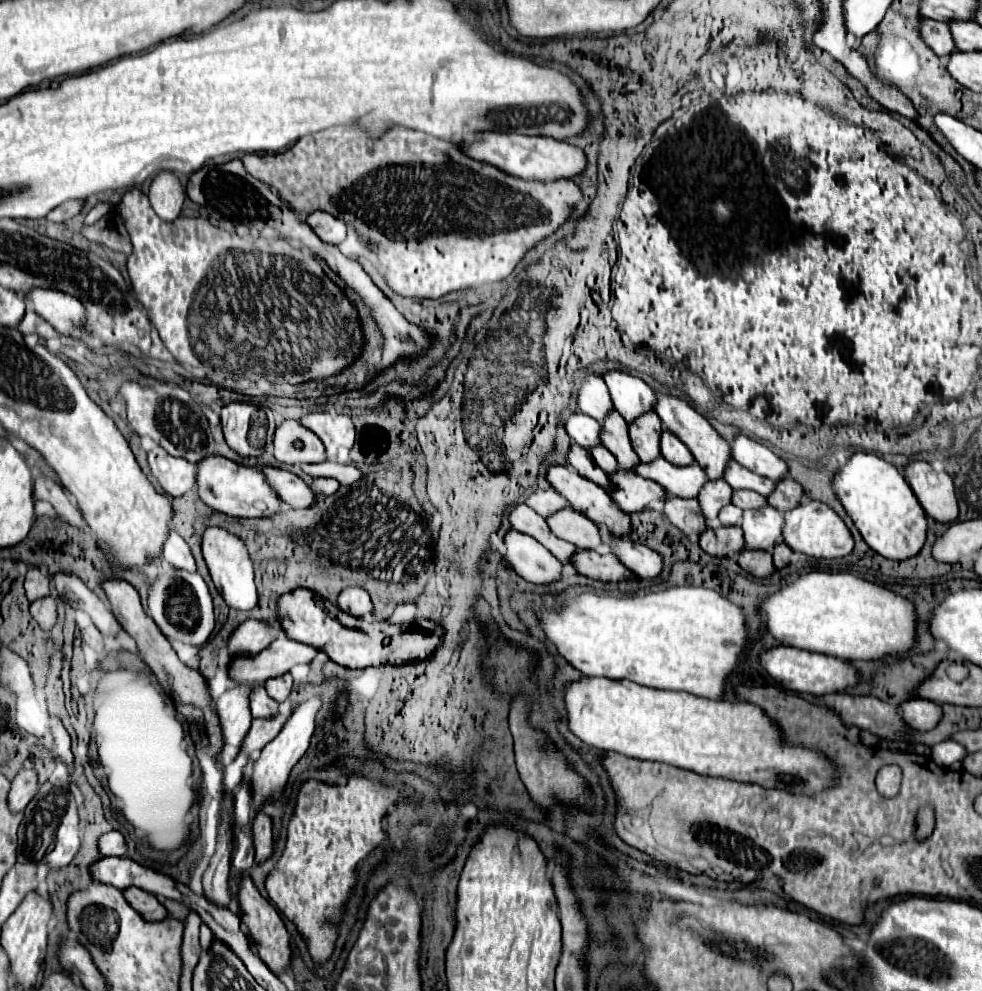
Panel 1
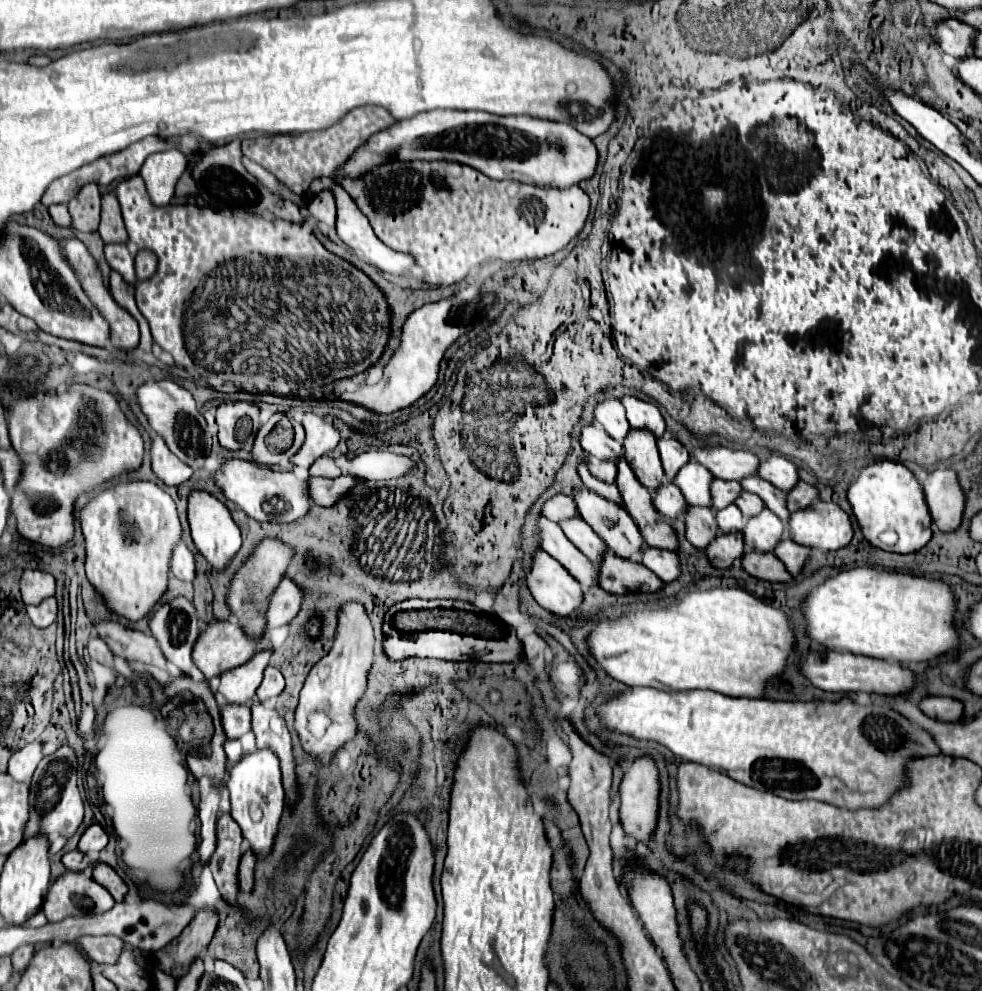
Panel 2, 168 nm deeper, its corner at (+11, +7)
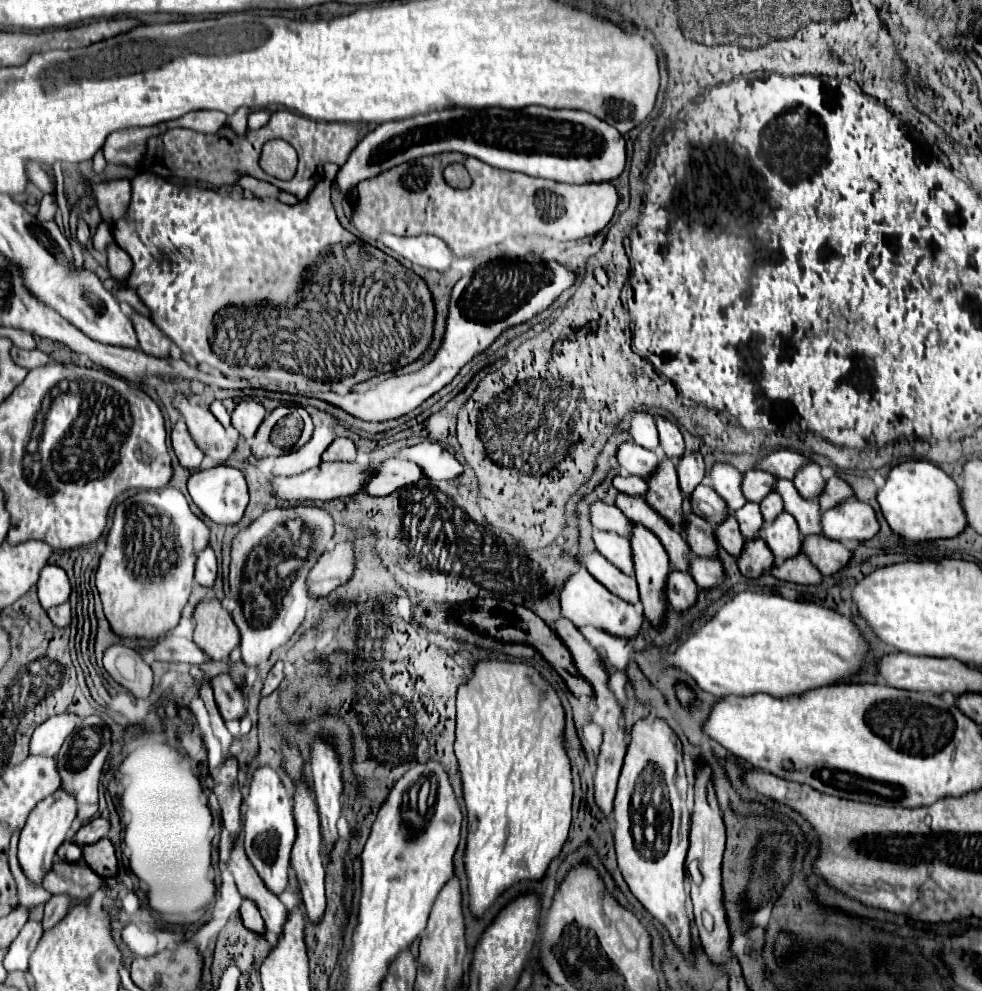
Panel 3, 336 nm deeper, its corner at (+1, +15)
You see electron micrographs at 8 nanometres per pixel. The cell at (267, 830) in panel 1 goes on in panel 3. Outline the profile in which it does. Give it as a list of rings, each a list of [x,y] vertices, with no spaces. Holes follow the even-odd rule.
[[[243,900],[243,906],[241,906],[241,918],[243,918],[243,924],[247,930],[255,932],[255,934],[265,934],[265,924],[261,920],[261,914],[259,910],[253,906],[251,900]]]

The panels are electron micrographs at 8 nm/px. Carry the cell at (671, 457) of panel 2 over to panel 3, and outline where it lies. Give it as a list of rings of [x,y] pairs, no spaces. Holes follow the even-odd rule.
[[[687,452],[679,462],[677,462],[677,474],[679,474],[679,488],[683,496],[689,496],[697,484],[705,478],[705,464],[699,452]]]

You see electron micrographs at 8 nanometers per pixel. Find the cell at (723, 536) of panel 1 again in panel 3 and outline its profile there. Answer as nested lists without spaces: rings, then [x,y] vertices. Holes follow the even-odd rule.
[[[755,538],[747,540],[743,554],[737,558],[737,562],[743,576],[759,578],[761,574],[769,572],[769,568],[773,568],[775,556],[769,552],[769,546],[761,538]]]

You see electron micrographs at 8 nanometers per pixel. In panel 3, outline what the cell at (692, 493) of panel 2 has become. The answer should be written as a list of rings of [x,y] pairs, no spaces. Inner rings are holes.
[[[715,464],[713,470],[709,472],[709,478],[713,482],[715,492],[727,502],[731,512],[735,512],[747,504],[747,500],[741,492],[743,474],[737,468],[733,468],[731,464]]]

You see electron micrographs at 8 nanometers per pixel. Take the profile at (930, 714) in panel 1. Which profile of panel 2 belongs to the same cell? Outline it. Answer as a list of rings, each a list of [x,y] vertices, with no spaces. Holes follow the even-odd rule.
[[[927,696],[919,700],[919,710],[935,720],[941,722],[955,722],[963,714],[963,704],[953,698],[943,698],[943,696]]]

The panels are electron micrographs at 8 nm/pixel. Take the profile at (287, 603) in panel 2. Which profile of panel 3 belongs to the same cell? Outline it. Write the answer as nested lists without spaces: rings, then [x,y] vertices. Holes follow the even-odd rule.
[[[339,542],[331,552],[323,554],[309,574],[309,590],[317,596],[327,596],[351,580],[355,570],[353,542]]]

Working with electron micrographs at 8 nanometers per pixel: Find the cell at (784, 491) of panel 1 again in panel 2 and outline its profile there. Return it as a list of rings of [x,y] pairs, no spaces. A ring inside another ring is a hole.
[[[799,480],[789,492],[787,492],[787,510],[795,512],[795,510],[803,510],[809,504],[813,504],[817,500],[817,488],[809,486],[807,482]]]

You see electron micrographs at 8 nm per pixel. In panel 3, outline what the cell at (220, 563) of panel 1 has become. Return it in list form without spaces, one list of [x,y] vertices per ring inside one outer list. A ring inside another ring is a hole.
[[[217,464],[217,466],[205,468],[205,470],[193,472],[189,476],[187,488],[189,488],[193,502],[199,506],[199,510],[205,516],[209,516],[213,522],[219,522],[219,524],[239,522],[247,508],[247,502],[249,502],[249,492],[247,492],[247,482],[245,482],[243,472],[237,468],[231,468],[227,464]]]

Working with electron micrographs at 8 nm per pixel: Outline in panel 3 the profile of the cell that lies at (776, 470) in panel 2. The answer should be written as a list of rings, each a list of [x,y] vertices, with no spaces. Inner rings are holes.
[[[809,462],[797,472],[793,484],[797,492],[801,492],[801,496],[805,496],[807,500],[817,500],[821,488],[825,488],[825,478],[821,476],[821,468],[815,462]]]

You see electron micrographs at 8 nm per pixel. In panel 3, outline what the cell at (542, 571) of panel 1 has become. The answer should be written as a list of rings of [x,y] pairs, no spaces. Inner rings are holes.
[[[583,566],[565,582],[561,590],[561,614],[577,626],[591,626],[619,638],[635,638],[643,624],[643,614],[633,604],[613,596],[601,582],[597,582]]]

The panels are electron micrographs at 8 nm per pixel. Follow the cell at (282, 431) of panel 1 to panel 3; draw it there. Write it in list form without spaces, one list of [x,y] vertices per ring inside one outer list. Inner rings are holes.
[[[283,406],[283,408],[277,408],[273,414],[269,414],[269,416],[263,420],[261,428],[257,430],[255,444],[253,444],[253,456],[255,456],[255,458],[265,458],[265,456],[279,456],[279,454],[283,454],[283,450],[277,448],[277,446],[273,446],[271,440],[269,440],[269,434],[271,434],[273,426],[279,422],[279,418],[283,418],[283,410],[287,410],[287,408]]]

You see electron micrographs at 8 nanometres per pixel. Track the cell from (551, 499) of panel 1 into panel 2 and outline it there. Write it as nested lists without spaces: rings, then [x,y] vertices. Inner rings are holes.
[[[555,494],[553,498],[549,498],[549,500],[543,504],[541,514],[547,516],[549,520],[553,520],[553,522],[559,522],[559,520],[577,516],[577,510],[575,510],[575,502],[573,502],[571,496]]]

